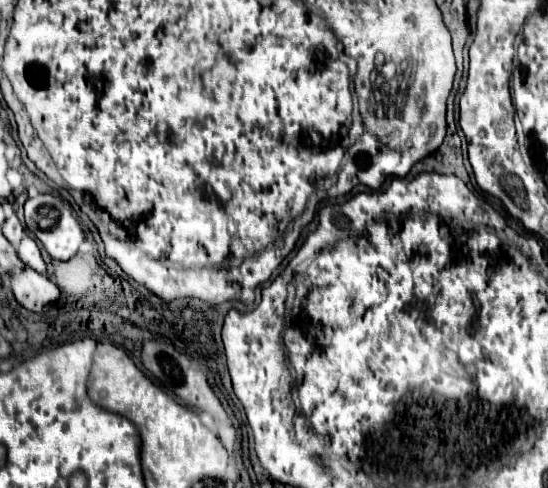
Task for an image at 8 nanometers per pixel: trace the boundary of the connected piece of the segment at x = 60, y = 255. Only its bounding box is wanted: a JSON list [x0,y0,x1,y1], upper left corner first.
[25,194,85,260]

